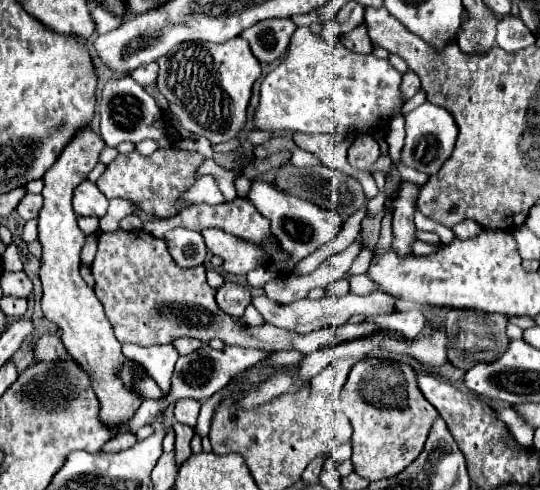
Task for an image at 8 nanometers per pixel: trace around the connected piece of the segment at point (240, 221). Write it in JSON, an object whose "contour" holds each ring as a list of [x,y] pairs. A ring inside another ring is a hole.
{"contour":[[[236,198],[232,202],[222,202],[222,204],[216,204],[216,206],[210,206],[210,204],[196,204],[196,206],[188,206],[184,208],[180,214],[168,218],[168,220],[154,220],[154,222],[146,222],[144,224],[144,232],[156,236],[156,238],[164,238],[164,234],[172,228],[188,228],[188,230],[202,230],[202,228],[210,228],[210,226],[216,226],[216,228],[222,228],[238,238],[244,238],[244,240],[250,240],[250,242],[262,242],[270,232],[270,222],[258,214],[258,210],[246,200],[246,198]]]}

